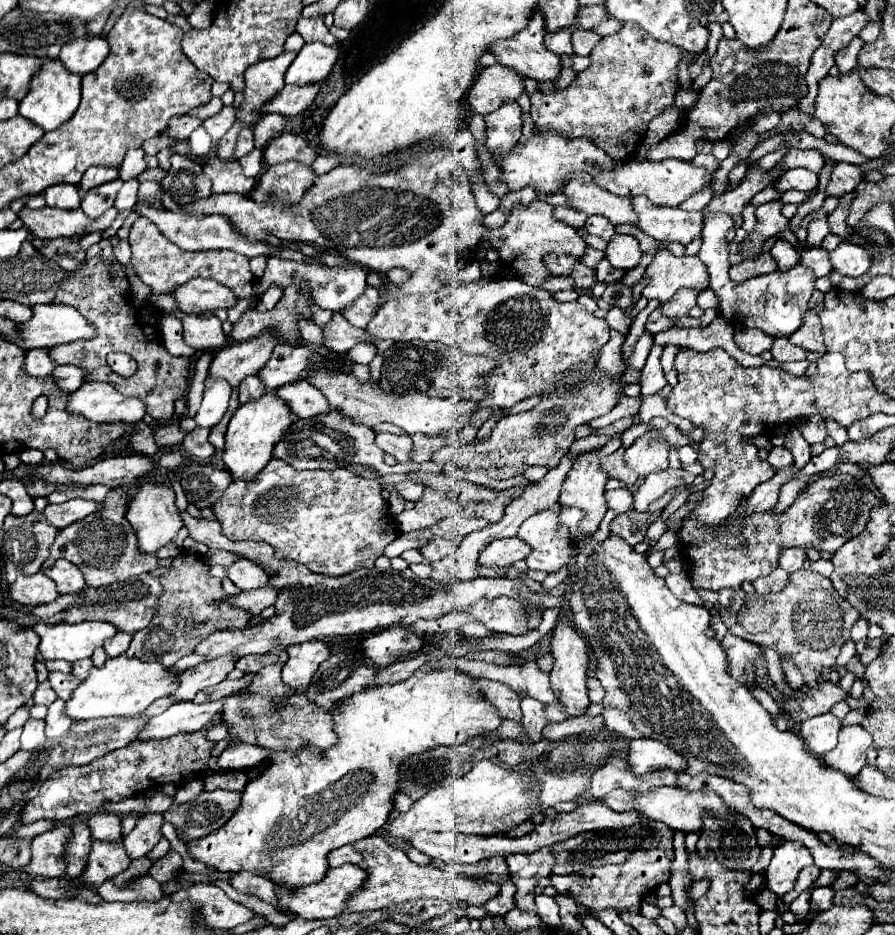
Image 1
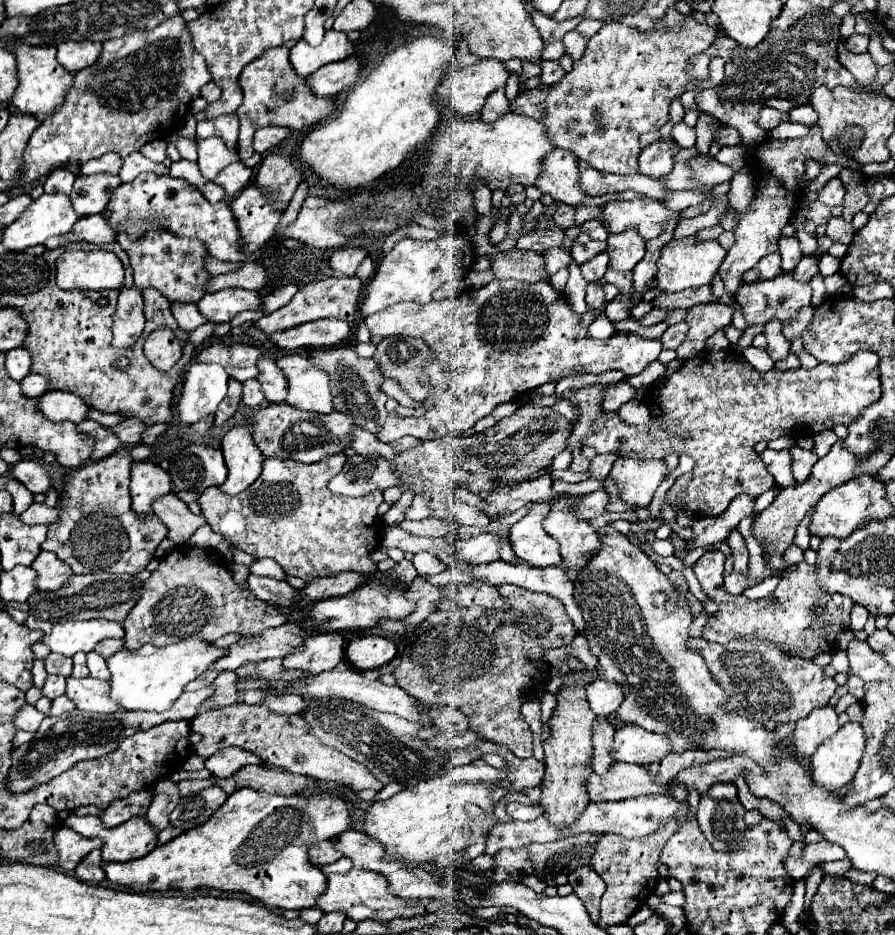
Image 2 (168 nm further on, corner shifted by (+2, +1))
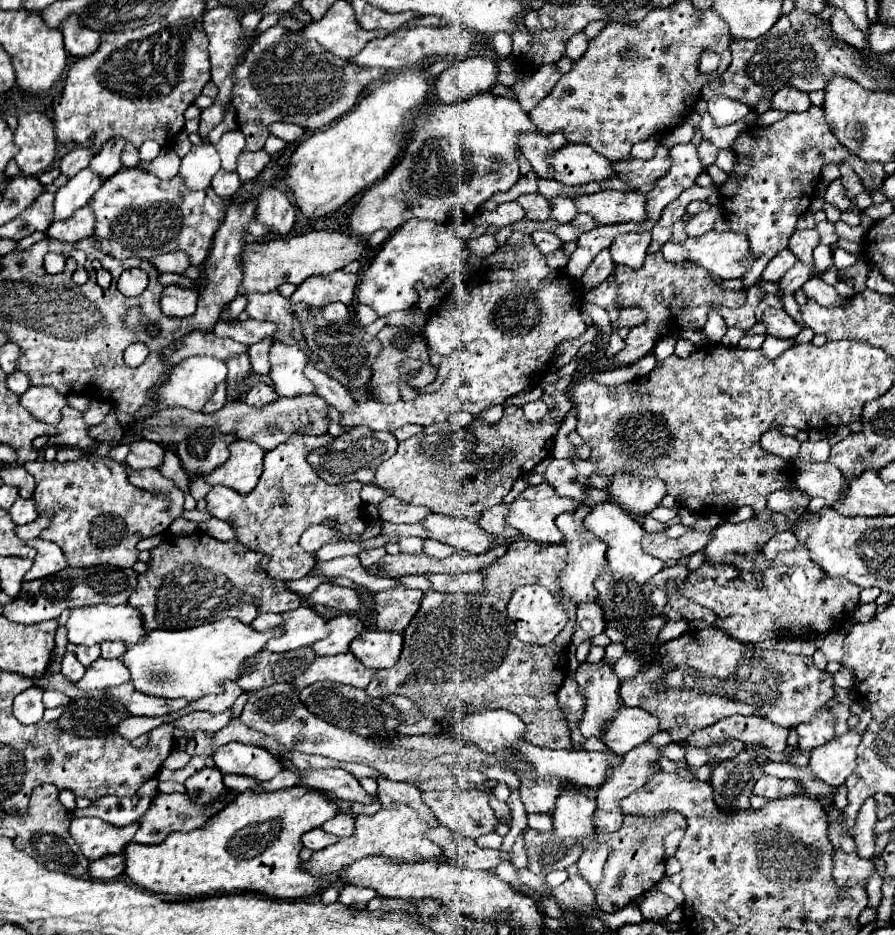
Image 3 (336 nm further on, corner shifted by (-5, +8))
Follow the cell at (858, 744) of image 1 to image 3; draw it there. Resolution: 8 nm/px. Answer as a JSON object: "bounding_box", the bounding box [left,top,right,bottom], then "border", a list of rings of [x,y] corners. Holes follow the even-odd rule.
{"bounding_box":[810,730,862,786],"border":[[[848,730],[844,736],[832,738],[826,744],[812,750],[810,770],[822,782],[830,786],[842,786],[856,768],[856,748],[860,744],[862,734],[856,730]]]}

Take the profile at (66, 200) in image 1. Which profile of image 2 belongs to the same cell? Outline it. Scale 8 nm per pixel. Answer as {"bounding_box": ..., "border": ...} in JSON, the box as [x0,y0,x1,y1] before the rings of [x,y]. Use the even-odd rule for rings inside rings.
{"bounding_box":[45,169,75,193],"border":[[[55,169],[53,173],[47,175],[47,181],[45,181],[45,193],[57,193],[57,191],[63,191],[63,193],[71,193],[73,189],[73,181],[75,181],[75,175],[67,169]]]}

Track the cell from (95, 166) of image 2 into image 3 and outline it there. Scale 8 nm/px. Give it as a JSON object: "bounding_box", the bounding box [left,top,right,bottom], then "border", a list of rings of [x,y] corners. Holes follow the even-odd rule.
{"bounding_box":[122,142,138,168],"border":[[[126,142],[124,150],[122,150],[122,164],[124,164],[124,168],[134,168],[136,162],[138,162],[138,150],[130,142]]]}

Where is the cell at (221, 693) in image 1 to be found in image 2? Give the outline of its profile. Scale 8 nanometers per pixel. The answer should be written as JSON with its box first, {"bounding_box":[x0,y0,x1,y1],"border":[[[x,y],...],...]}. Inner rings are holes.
{"bounding_box":[7,685,213,793],"border":[[[211,685],[205,689],[199,689],[195,693],[183,693],[177,699],[177,705],[173,705],[173,709],[163,711],[163,713],[149,713],[149,711],[145,711],[145,713],[141,713],[141,711],[89,713],[89,711],[73,709],[73,711],[63,713],[59,717],[45,717],[39,731],[35,733],[35,737],[29,743],[25,743],[13,751],[13,765],[9,771],[7,787],[13,793],[23,793],[37,783],[51,781],[53,777],[57,777],[63,771],[67,771],[69,767],[73,767],[77,761],[99,759],[99,757],[115,751],[121,739],[131,737],[137,731],[147,731],[147,729],[151,729],[159,723],[171,721],[171,719],[187,719],[189,721],[193,715],[197,715],[199,705],[211,693],[213,693]]]}

